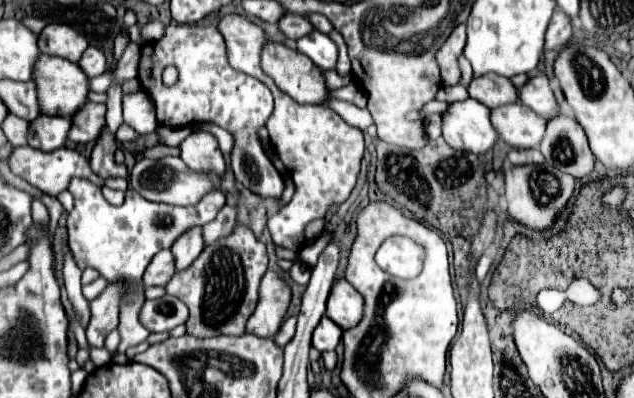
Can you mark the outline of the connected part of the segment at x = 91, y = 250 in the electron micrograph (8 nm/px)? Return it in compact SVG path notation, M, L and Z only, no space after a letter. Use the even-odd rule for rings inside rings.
M72 178L68 184L68 192L74 196L74 208L68 216L68 236L70 252L76 266L80 270L96 268L106 280L124 280L132 286L132 294L120 310L120 344L118 350L112 354L118 356L150 336L150 332L138 320L138 312L144 304L142 274L148 262L154 258L156 252L170 248L174 240L188 228L212 222L216 218L216 212L226 204L226 194L222 190L214 190L194 206L170 206L144 200L136 190L128 188L124 204L116 208L104 200L98 186L84 178Z

